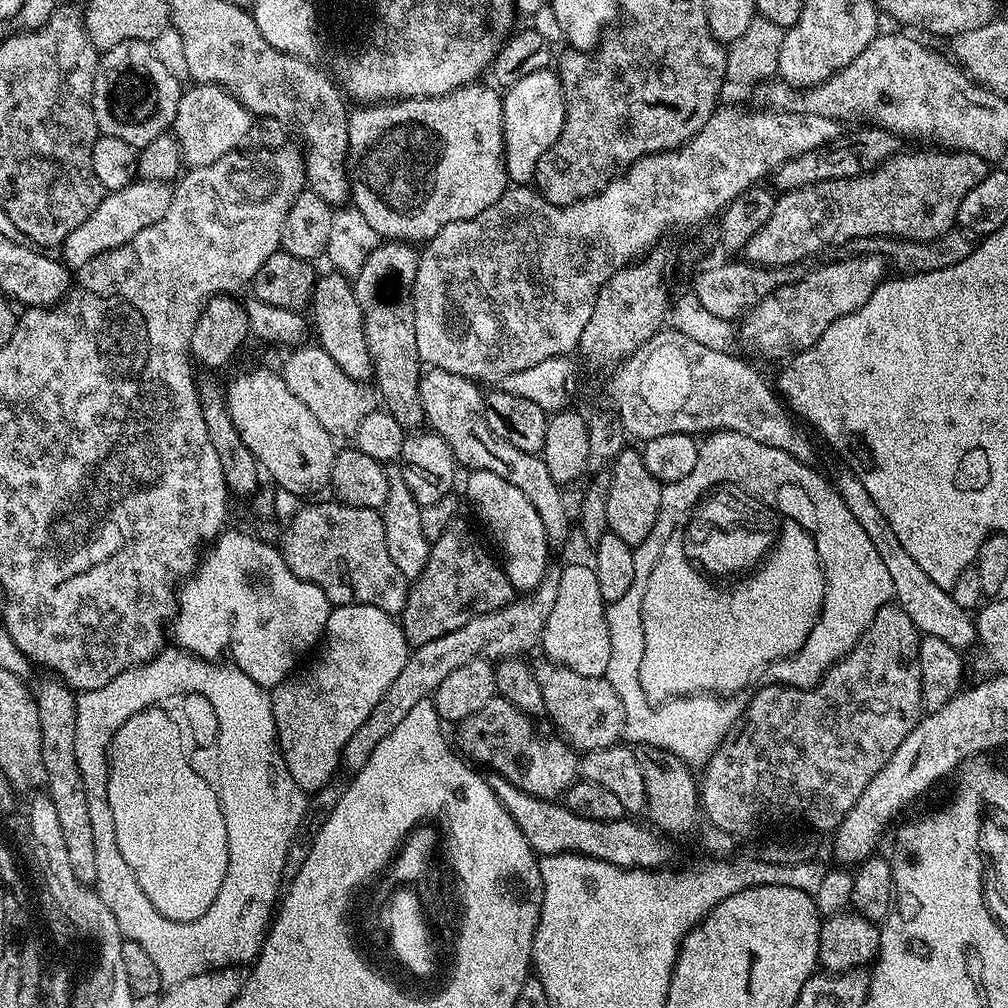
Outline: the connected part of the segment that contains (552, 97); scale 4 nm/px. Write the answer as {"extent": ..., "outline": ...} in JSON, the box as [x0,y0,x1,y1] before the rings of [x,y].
{"extent":[503,70,564,186],"outline":[[[545,70],[526,74],[522,82],[514,82],[503,93],[504,170],[513,185],[528,186],[535,181],[538,158],[554,146],[564,125],[564,91],[559,75]]]}

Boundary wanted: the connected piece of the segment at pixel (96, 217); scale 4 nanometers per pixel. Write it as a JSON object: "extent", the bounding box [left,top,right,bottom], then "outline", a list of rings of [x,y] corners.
{"extent":[62,179,172,270],"outline":[[[137,179],[130,186],[126,186],[117,192],[108,192],[104,201],[78,226],[71,234],[64,239],[62,245],[62,260],[69,269],[79,270],[83,264],[90,262],[103,252],[114,250],[123,244],[130,244],[134,234],[146,230],[154,222],[158,222],[170,210],[172,201],[172,188],[168,184]]]}

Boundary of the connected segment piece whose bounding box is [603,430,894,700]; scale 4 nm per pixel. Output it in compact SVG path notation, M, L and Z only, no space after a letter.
M716 430L707 437L705 444L699 445L694 470L686 474L686 478L678 478L678 482L670 482L663 485L660 489L662 502L658 510L658 518L654 522L654 530L646 534L646 539L642 543L633 547L634 554L634 586L618 598L618 602L610 602L606 605L604 613L606 614L606 630L610 630L610 662L606 662L606 670L603 679L610 682L614 694L621 700L623 696L632 696L632 692L644 692L642 682L640 681L640 667L642 666L642 656L644 650L644 635L642 634L642 594L646 582L650 578L650 570L654 570L658 558L662 555L662 546L670 542L670 534L678 531L678 526L688 516L688 511L695 509L697 505L705 499L706 494L715 484L737 484L748 496L761 496L772 508L777 508L781 512L781 517L801 524L807 532L811 532L815 542L816 549L820 555L820 563L824 565L824 578L826 587L824 590L824 605L820 607L820 619L817 620L814 631L810 636L810 647L807 649L808 656L801 655L799 658L784 658L779 661L780 676L779 683L789 684L791 688L812 688L818 682L818 671L827 670L837 663L841 658L847 656L848 651L852 649L862 638L862 634L874 622L874 614L893 599L892 579L890 570L886 570L886 562L882 562L882 554L870 542L866 530L858 526L854 514L846 510L846 502L842 502L840 493L824 476L819 476L812 468L804 465L803 459L794 457L789 452L783 452L780 448L766 446L754 438L750 438L745 432L735 430Z

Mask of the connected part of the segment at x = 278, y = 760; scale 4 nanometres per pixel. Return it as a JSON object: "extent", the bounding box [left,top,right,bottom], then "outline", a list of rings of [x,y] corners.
{"extent":[74,654,306,986],"outline":[[[194,654],[194,666],[198,668],[212,668],[212,672],[216,674],[214,678],[210,678],[210,694],[211,692],[218,692],[222,696],[222,708],[228,716],[228,724],[232,724],[230,720],[234,720],[234,738],[230,734],[224,736],[224,756],[220,758],[222,762],[222,771],[226,780],[224,780],[223,793],[224,801],[220,803],[220,808],[223,812],[228,814],[228,824],[230,824],[230,836],[226,836],[226,846],[228,847],[228,861],[226,862],[226,874],[222,878],[222,886],[218,886],[218,894],[214,898],[214,902],[210,902],[210,910],[206,910],[206,914],[202,914],[202,918],[191,920],[190,922],[178,922],[166,918],[162,914],[158,914],[158,910],[154,910],[154,906],[150,902],[150,898],[146,898],[142,886],[138,886],[138,878],[134,878],[134,870],[130,870],[130,866],[126,866],[126,858],[122,858],[122,850],[118,850],[118,834],[114,834],[114,810],[110,810],[110,798],[108,797],[108,766],[110,763],[110,749],[112,747],[112,740],[116,737],[116,732],[125,724],[130,718],[134,718],[134,714],[138,714],[138,706],[134,706],[134,668],[127,668],[122,674],[118,674],[110,682],[106,682],[106,686],[95,688],[89,692],[81,692],[74,700],[74,715],[76,717],[76,725],[74,726],[74,754],[78,758],[78,770],[82,770],[82,782],[86,786],[86,798],[90,802],[90,824],[94,826],[94,852],[98,854],[98,874],[96,875],[96,884],[98,885],[98,895],[103,900],[104,905],[112,911],[116,919],[117,926],[120,930],[120,935],[124,940],[133,940],[138,942],[138,946],[142,946],[142,950],[146,950],[146,954],[150,954],[150,958],[154,962],[154,967],[158,969],[158,978],[161,985],[171,986],[178,982],[186,982],[186,978],[194,978],[203,972],[215,972],[221,968],[231,968],[233,966],[247,965],[249,962],[255,961],[256,957],[260,955],[260,946],[263,943],[266,935],[266,927],[269,925],[270,919],[273,917],[274,909],[278,904],[278,893],[282,888],[282,877],[284,875],[284,863],[286,862],[286,850],[292,845],[294,834],[298,830],[298,826],[306,819],[306,811],[304,812],[304,800],[306,800],[306,793],[296,785],[294,778],[290,774],[290,770],[284,761],[284,753],[280,751],[280,742],[276,738],[276,723],[274,722],[274,714],[272,713],[272,697],[269,689],[263,687],[250,678],[250,674],[246,674],[235,662],[227,662],[222,664],[212,658],[205,658]]]}

